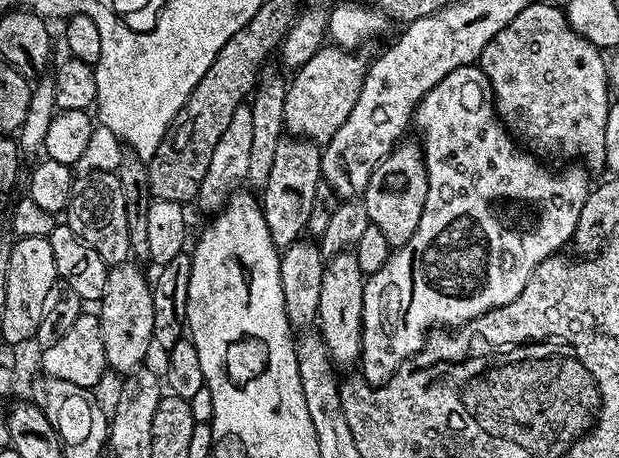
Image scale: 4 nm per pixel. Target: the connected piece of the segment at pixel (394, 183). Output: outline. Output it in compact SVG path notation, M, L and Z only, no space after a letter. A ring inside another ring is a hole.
M403 140L395 146L392 153L372 172L372 180L368 180L368 188L364 201L368 208L371 223L388 240L391 248L408 244L412 240L412 232L420 224L420 216L424 216L424 204L428 200L428 172L426 156L421 145Z

